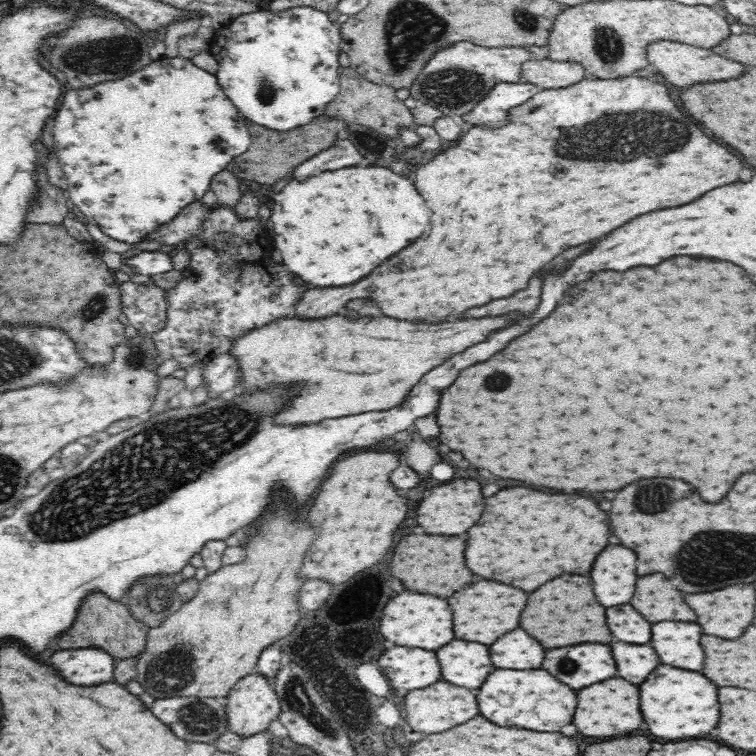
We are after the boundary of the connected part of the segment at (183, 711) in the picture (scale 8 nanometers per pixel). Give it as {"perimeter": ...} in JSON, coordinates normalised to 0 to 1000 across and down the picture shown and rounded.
{"perimeter":[[[259,922],[217,923],[216,926],[205,926],[198,934],[206,951],[212,951],[218,960],[228,964],[235,976],[246,981],[272,984],[283,984],[294,971],[304,967],[299,937],[299,923],[286,926]]]}

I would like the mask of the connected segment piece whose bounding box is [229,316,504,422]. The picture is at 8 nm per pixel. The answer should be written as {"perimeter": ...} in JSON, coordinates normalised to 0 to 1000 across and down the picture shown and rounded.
{"perimeter":[[[439,418],[418,426],[392,426],[392,421],[370,423],[360,431],[349,431],[349,437],[333,437],[328,447],[312,450],[304,467],[315,472],[320,481],[325,508],[344,511],[344,505],[386,505],[386,500],[407,500],[413,505],[413,516],[392,532],[392,542],[386,548],[376,548],[376,553],[386,553],[386,558],[418,558],[423,553],[450,553],[455,548],[476,548],[487,542],[513,542],[513,537],[524,537],[529,526],[553,505],[556,495],[563,495],[571,484],[579,484],[593,474],[593,468],[606,468],[614,458],[624,458],[640,437],[651,437],[651,431],[661,431],[667,421],[632,421],[632,423],[603,423],[603,426],[540,426],[524,421],[495,421],[492,426],[455,426],[450,418]]]}

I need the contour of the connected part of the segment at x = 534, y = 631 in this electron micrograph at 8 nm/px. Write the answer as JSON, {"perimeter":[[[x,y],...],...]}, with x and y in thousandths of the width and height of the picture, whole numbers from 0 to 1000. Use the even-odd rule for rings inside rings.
{"perimeter":[[[741,762],[720,775],[714,775],[709,783],[698,786],[698,799],[693,802],[688,812],[688,828],[704,839],[720,857],[743,857],[743,854],[762,854],[772,849],[783,852],[804,852],[810,847],[810,839],[799,820],[799,807],[783,783],[780,765],[775,762]],[[762,807],[772,807],[762,810]]]}

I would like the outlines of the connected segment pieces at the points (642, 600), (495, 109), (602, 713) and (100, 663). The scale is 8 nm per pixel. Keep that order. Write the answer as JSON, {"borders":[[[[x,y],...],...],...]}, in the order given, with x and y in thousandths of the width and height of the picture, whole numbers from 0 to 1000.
{"borders":[[[[876,759],[844,765],[833,799],[862,825],[884,817],[894,817],[894,823],[921,823],[918,807],[905,796],[899,783],[876,765]]],[[[661,108],[619,151],[610,152],[607,157],[622,161],[624,167],[651,172],[672,167],[676,147],[716,119],[714,115],[698,110]]],[[[804,897],[799,902],[788,902],[767,913],[762,921],[765,921],[765,931],[762,931],[757,958],[772,974],[783,974],[783,976],[817,974],[825,968],[844,966],[844,960],[849,958],[847,934],[844,934],[844,913],[833,902],[825,902],[823,897]]],[[[128,857],[87,860],[63,873],[74,894],[98,907],[134,907],[148,902],[152,877],[142,862]]]]}

